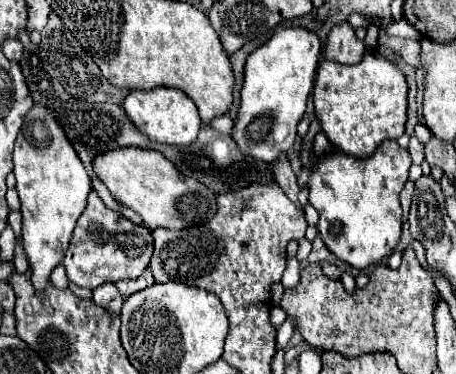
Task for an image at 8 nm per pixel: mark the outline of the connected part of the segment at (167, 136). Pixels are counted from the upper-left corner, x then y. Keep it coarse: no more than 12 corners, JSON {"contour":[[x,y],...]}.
{"contour":[[177,89],[131,91],[125,115],[165,145],[197,139],[195,103]]}

